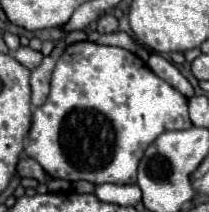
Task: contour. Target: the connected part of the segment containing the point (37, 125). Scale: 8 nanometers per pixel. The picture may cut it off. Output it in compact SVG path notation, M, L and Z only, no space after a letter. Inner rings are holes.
M77 42L63 50L51 78L51 92L43 106L33 110L33 124L25 152L37 160L51 178L69 182L87 180L91 184L135 184L137 166L145 148L167 130L191 128L187 98L171 84L153 74L133 52L117 46Z

